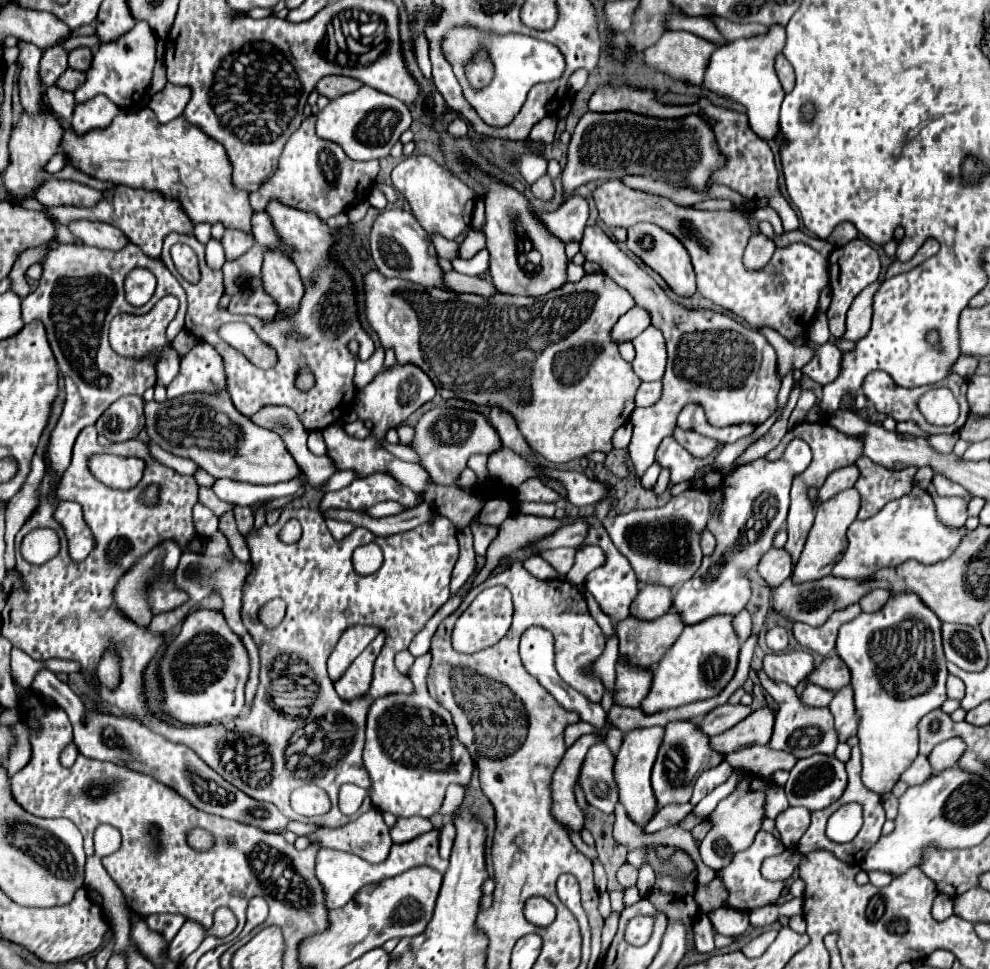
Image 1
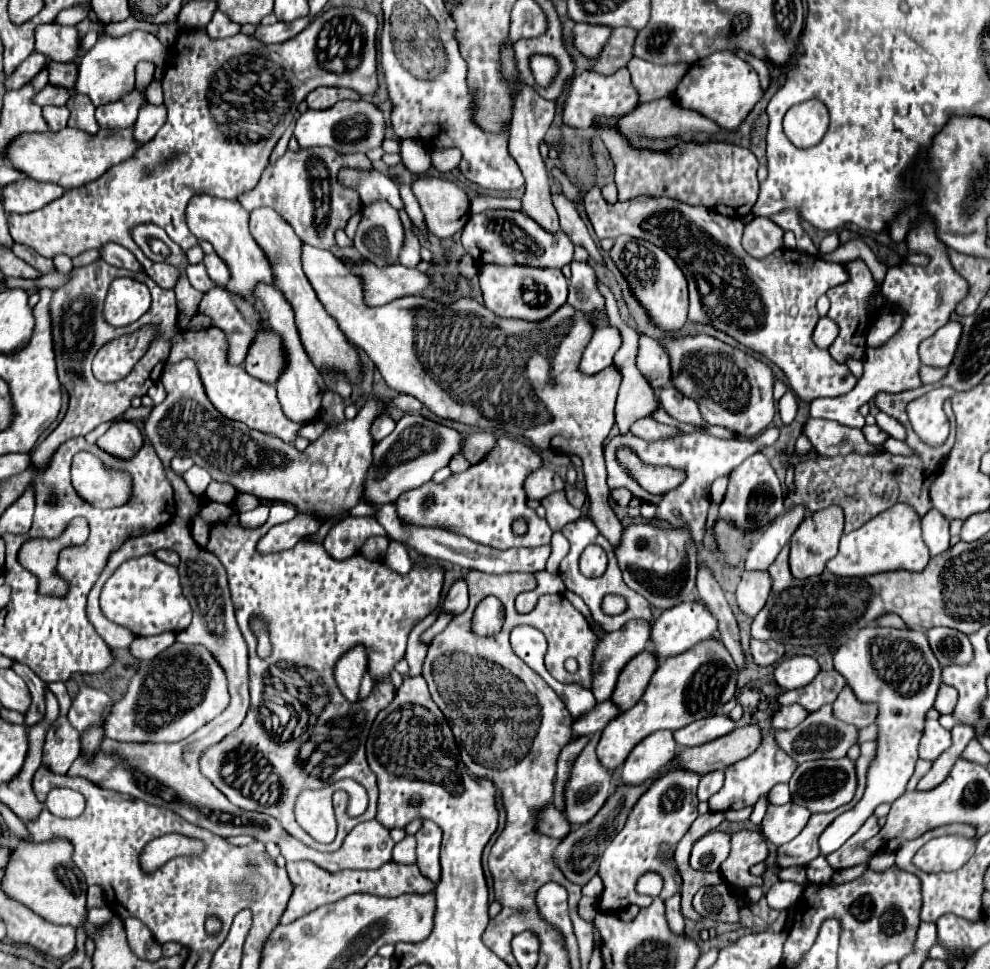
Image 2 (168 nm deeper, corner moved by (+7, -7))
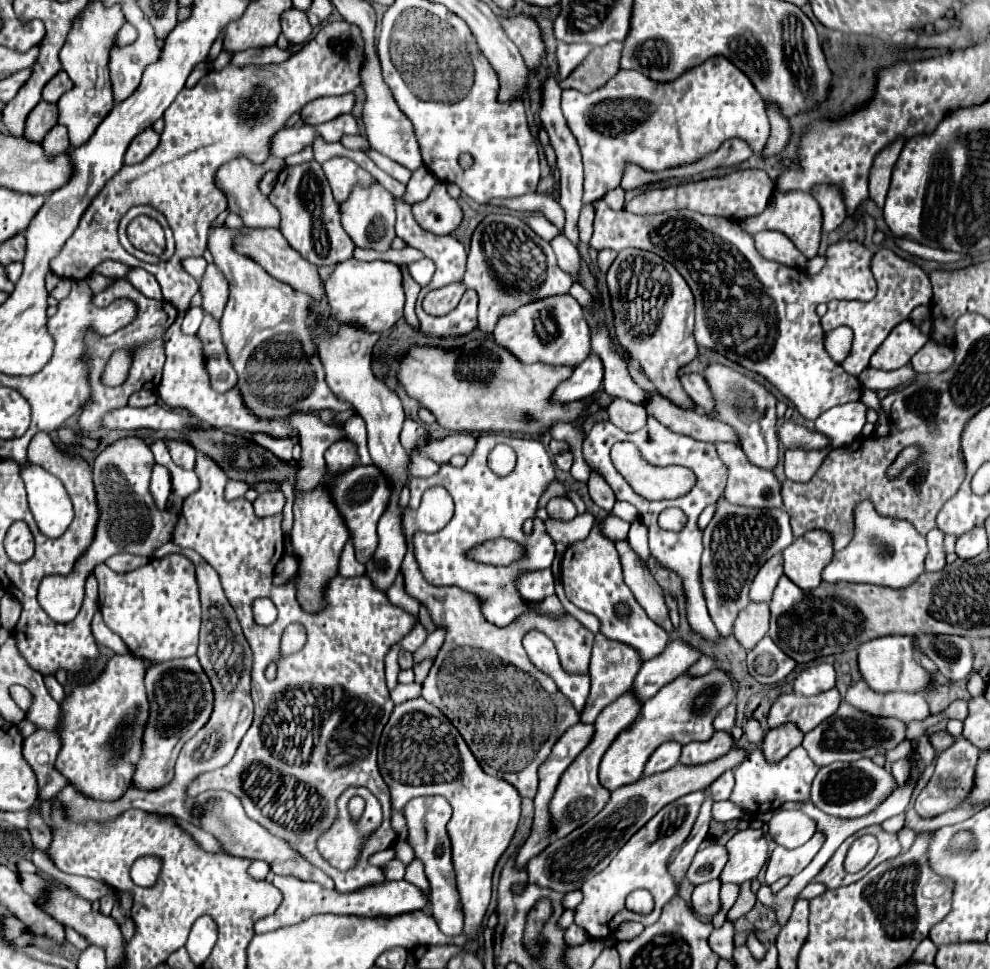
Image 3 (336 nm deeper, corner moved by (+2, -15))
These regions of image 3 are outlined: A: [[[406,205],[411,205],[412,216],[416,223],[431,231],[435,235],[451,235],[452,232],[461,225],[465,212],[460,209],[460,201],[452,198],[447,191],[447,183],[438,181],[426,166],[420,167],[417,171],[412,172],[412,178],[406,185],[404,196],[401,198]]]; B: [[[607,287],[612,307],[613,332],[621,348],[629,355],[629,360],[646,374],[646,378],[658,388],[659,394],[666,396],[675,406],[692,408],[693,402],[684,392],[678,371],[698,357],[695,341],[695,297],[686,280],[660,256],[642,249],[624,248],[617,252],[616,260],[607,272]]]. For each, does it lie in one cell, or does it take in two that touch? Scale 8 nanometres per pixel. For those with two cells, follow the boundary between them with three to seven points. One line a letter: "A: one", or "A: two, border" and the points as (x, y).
A: two, border (438, 181), (426, 198), (415, 202), (411, 206)
B: one

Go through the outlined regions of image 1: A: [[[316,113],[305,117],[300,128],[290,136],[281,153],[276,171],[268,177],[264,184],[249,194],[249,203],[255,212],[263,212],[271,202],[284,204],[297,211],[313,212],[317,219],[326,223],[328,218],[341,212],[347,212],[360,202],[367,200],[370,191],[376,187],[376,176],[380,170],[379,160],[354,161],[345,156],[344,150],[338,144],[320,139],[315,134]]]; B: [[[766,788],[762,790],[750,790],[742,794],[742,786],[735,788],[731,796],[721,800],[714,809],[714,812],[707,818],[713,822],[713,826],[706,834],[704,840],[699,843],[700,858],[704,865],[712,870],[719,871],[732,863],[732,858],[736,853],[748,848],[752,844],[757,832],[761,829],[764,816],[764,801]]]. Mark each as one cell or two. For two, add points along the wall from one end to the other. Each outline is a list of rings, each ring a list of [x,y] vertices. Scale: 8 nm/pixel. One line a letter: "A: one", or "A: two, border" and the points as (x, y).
A: one
B: one

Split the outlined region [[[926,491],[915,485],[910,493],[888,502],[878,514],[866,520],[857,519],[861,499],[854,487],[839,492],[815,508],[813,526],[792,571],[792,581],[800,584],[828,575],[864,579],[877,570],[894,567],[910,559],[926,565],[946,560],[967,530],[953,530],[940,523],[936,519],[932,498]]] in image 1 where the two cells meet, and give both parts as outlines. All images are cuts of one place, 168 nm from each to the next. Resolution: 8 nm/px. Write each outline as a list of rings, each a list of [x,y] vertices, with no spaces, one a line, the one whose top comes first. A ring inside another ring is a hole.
[[[915,485],[910,493],[888,502],[878,514],[866,520],[854,520],[847,530],[848,546],[831,567],[831,575],[864,579],[877,570],[894,567],[910,559],[926,565],[946,560],[967,530],[953,530],[940,523],[936,519],[932,498],[926,491],[920,485]]]
[[[852,487],[839,492],[831,500],[815,508],[813,526],[808,532],[808,539],[806,539],[800,559],[792,571],[792,581],[800,584],[801,582],[819,580],[824,578],[824,576],[831,575],[831,567],[841,558],[842,553],[848,546],[847,530],[854,523],[854,520],[857,520],[860,506],[860,494]]]

